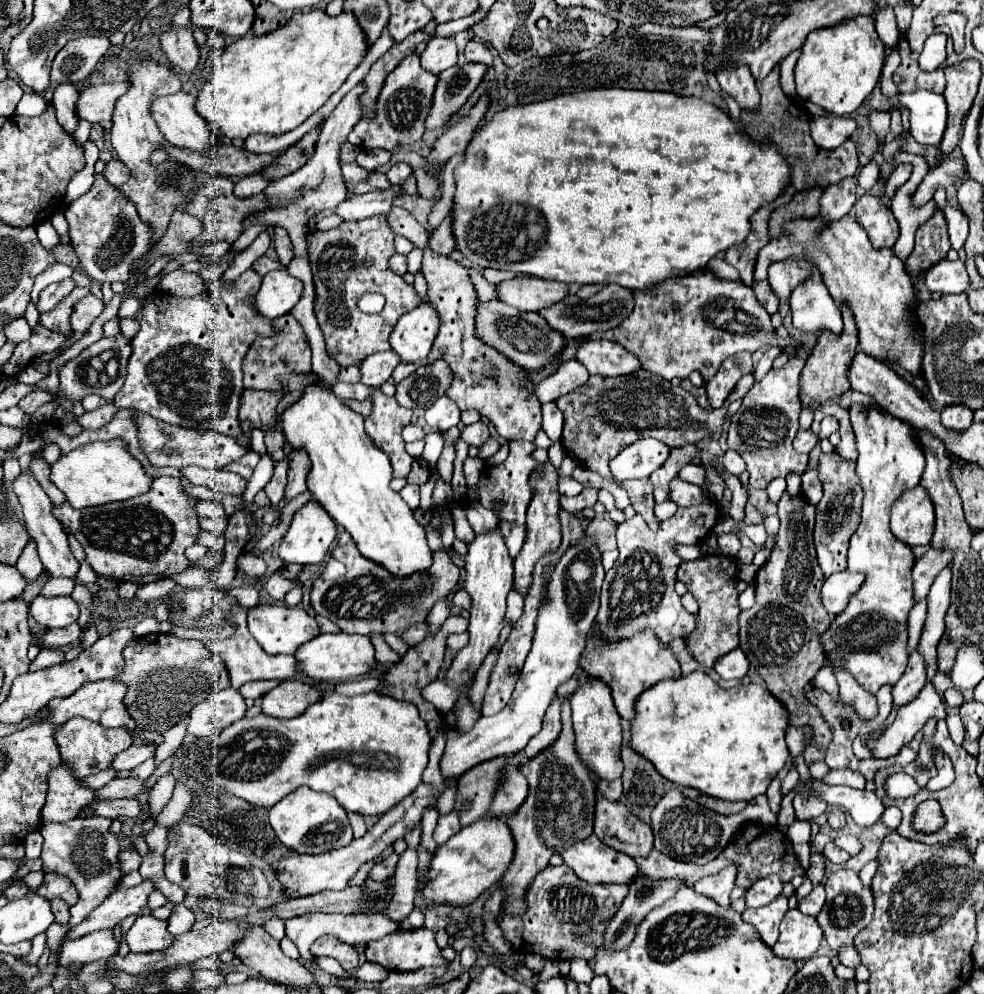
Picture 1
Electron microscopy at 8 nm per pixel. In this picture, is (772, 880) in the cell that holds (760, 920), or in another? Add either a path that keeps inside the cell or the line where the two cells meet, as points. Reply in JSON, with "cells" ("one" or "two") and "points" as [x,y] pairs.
{"cells":"two","points":[[747,908],[757,909],[768,906],[776,897],[782,894]]}

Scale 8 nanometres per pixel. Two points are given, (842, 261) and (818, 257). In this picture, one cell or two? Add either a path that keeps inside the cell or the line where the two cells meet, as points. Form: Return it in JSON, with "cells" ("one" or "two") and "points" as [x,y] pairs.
{"cells":"one","points":[[824,248]]}

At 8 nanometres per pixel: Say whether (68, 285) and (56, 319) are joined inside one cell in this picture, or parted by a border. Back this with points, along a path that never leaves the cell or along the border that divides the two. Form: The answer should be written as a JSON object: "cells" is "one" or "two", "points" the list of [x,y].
{"cells":"two","points":[[41,314],[54,309],[54,307],[58,305],[60,301],[63,301],[77,287]]}

